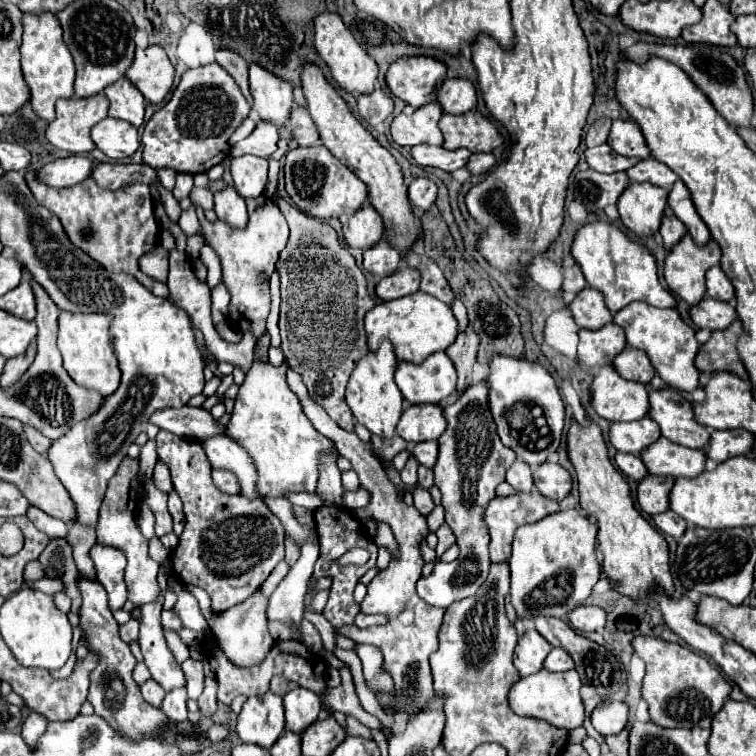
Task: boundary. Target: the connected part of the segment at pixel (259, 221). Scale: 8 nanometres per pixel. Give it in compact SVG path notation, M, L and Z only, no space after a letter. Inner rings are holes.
M261 195L259 199L247 199L247 211L249 211L249 223L245 229L231 231L227 223L209 223L205 218L204 210L194 204L200 224L205 231L207 243L217 251L221 259L223 269L223 283L231 291L231 303L229 303L229 323L239 333L253 333L259 341L265 335L265 323L271 309L271 291L269 291L269 279L275 269L275 261L279 257L279 251L287 245L289 227L283 219L277 205Z

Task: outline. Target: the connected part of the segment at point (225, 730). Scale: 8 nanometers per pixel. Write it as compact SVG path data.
M227 723L213 725L213 727L207 731L207 739L209 739L209 741L223 741L227 735L229 735L229 725L227 725Z

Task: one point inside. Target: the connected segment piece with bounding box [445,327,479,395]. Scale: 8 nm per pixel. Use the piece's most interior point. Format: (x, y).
(462, 352)

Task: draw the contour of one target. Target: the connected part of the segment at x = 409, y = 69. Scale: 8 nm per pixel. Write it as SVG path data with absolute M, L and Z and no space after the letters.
M409 57L391 63L385 81L389 91L409 103L411 107L421 107L435 99L435 89L445 79L445 65L431 57Z

